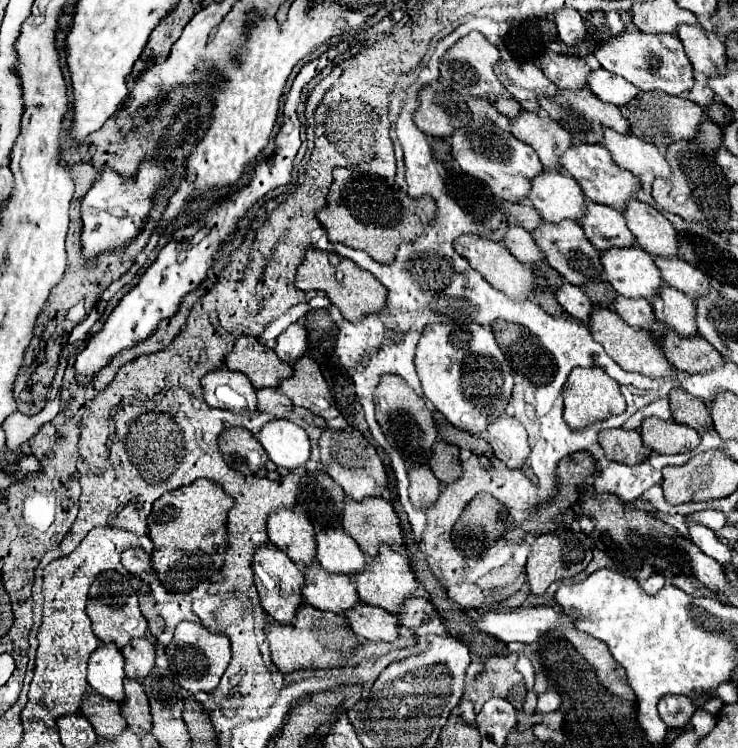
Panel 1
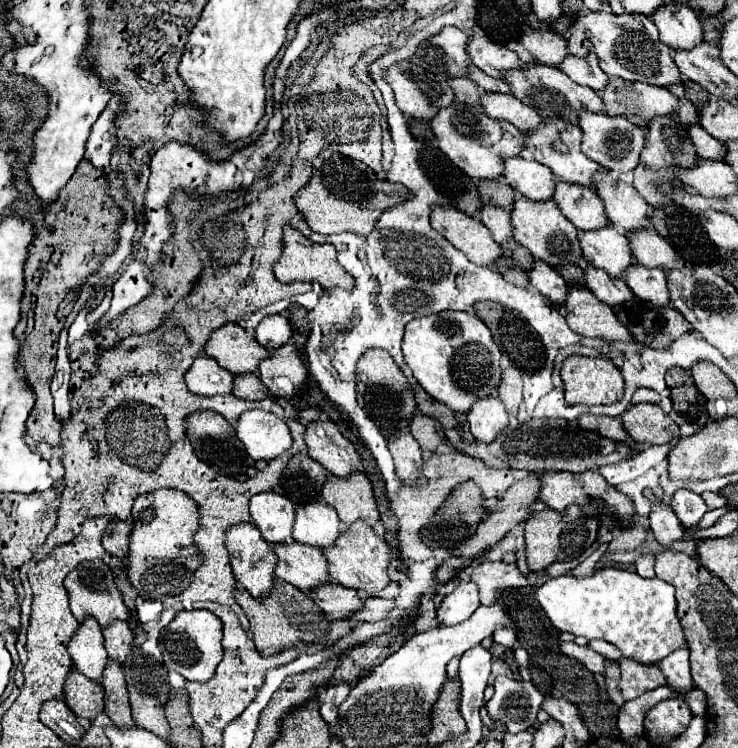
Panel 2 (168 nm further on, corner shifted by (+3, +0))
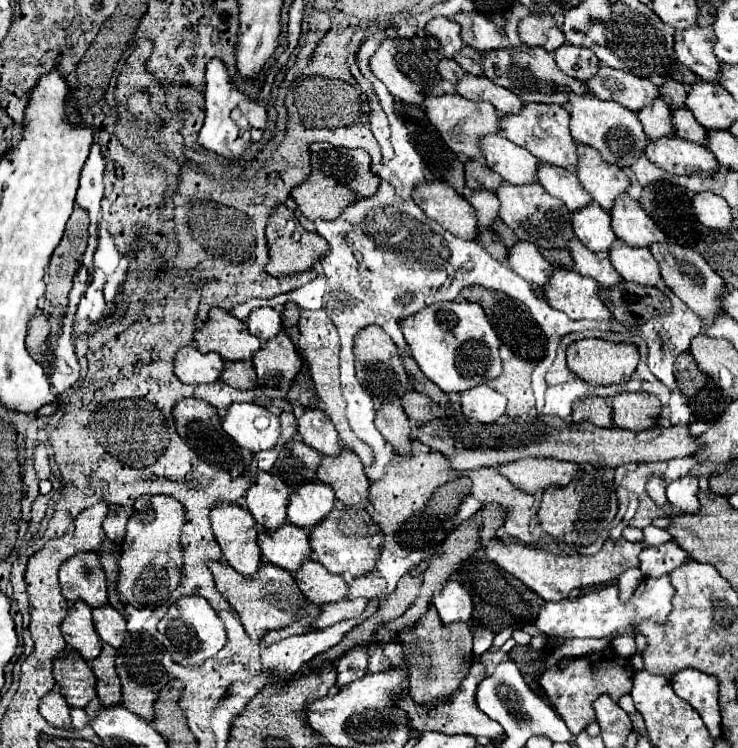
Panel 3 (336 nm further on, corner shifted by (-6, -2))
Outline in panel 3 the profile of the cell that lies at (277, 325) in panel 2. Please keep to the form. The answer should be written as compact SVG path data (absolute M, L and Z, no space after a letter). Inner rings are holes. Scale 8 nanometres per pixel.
M259 308L253 310L249 316L249 324L247 324L249 332L253 336L257 336L261 342L269 342L271 338L275 338L275 334L279 334L283 330L281 324L281 314L273 308Z

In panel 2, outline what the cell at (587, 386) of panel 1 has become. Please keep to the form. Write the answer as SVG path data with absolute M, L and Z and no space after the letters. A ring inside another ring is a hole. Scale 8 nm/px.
M572 354L562 362L562 380L566 386L566 402L568 404L612 404L618 402L624 394L624 380L620 370L614 366L614 362L610 358L604 356L596 356L596 358L588 358L588 356L580 356L580 354Z

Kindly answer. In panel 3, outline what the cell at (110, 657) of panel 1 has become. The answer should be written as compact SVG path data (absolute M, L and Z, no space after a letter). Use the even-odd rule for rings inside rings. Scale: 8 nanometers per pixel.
M75 602L61 624L65 642L79 652L85 662L93 662L101 652L101 640L95 634L95 622L91 616L91 606L85 602Z

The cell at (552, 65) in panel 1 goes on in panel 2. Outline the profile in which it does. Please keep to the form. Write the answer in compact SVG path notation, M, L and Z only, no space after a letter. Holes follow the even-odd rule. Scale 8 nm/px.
M532 30L520 36L514 50L524 64L540 60L542 64L558 66L566 58L566 40L550 30Z

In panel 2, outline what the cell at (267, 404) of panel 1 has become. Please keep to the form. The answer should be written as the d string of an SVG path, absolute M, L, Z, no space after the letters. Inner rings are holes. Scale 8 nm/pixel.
M240 374L232 380L232 394L242 400L262 400L268 396L264 384L256 374Z

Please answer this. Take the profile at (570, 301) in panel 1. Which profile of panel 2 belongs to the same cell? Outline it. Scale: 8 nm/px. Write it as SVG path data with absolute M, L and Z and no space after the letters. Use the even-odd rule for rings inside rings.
M534 260L532 268L528 270L528 282L548 300L562 302L566 298L566 282L564 278L550 268L548 264L542 264L542 260Z

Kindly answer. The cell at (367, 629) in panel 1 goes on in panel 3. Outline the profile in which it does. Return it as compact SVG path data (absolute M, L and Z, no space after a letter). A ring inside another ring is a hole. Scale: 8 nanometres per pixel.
M315 560L305 562L301 566L301 570L295 574L295 580L297 580L301 592L315 606L339 602L339 600L345 600L349 596L347 582L341 576L331 574L327 568L323 568Z

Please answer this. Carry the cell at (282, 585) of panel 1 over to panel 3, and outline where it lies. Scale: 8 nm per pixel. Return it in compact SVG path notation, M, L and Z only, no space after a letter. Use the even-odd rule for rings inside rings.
M217 504L211 510L215 540L223 548L223 558L241 576L255 576L263 554L257 544L257 522L243 506Z

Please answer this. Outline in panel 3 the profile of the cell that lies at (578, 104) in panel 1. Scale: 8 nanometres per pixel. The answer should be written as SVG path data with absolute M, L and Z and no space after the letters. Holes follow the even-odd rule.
M521 44L517 48L491 52L489 56L491 56L493 68L495 68L493 82L497 86L513 90L523 102L547 102L547 104L559 104L559 106L567 108L567 92L591 94L591 90L587 90L587 86L583 82L565 76L559 70L559 66L555 64L553 56L549 52L545 52L543 48L529 48L529 46Z

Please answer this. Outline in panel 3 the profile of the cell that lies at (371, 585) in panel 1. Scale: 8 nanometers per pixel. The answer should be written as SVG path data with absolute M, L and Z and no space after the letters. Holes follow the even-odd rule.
M337 502L337 508L319 524L311 530L309 540L313 546L313 556L319 560L331 574L337 576L347 576L347 578L359 578L375 570L379 558L381 558L381 546L383 546L383 536L381 534L357 534L357 536L345 536L339 524L373 524L369 512L361 508L347 508Z

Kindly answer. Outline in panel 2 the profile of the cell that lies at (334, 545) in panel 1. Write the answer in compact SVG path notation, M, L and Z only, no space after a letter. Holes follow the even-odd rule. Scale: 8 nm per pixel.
M304 502L296 506L296 518L292 528L292 538L324 548L338 538L342 522L338 520L336 510L324 502Z

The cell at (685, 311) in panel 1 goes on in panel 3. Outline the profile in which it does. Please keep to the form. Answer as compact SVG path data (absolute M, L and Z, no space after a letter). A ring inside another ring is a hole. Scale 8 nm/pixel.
M615 242L609 260L625 282L635 282L639 286L657 286L661 280L659 264L647 248L631 248L623 242Z

